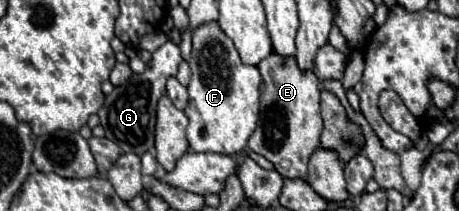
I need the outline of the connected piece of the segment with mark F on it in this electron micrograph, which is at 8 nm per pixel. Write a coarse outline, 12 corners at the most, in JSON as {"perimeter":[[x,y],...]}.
{"perimeter":[[217,23],[193,31],[187,141],[235,155],[261,75]]}

